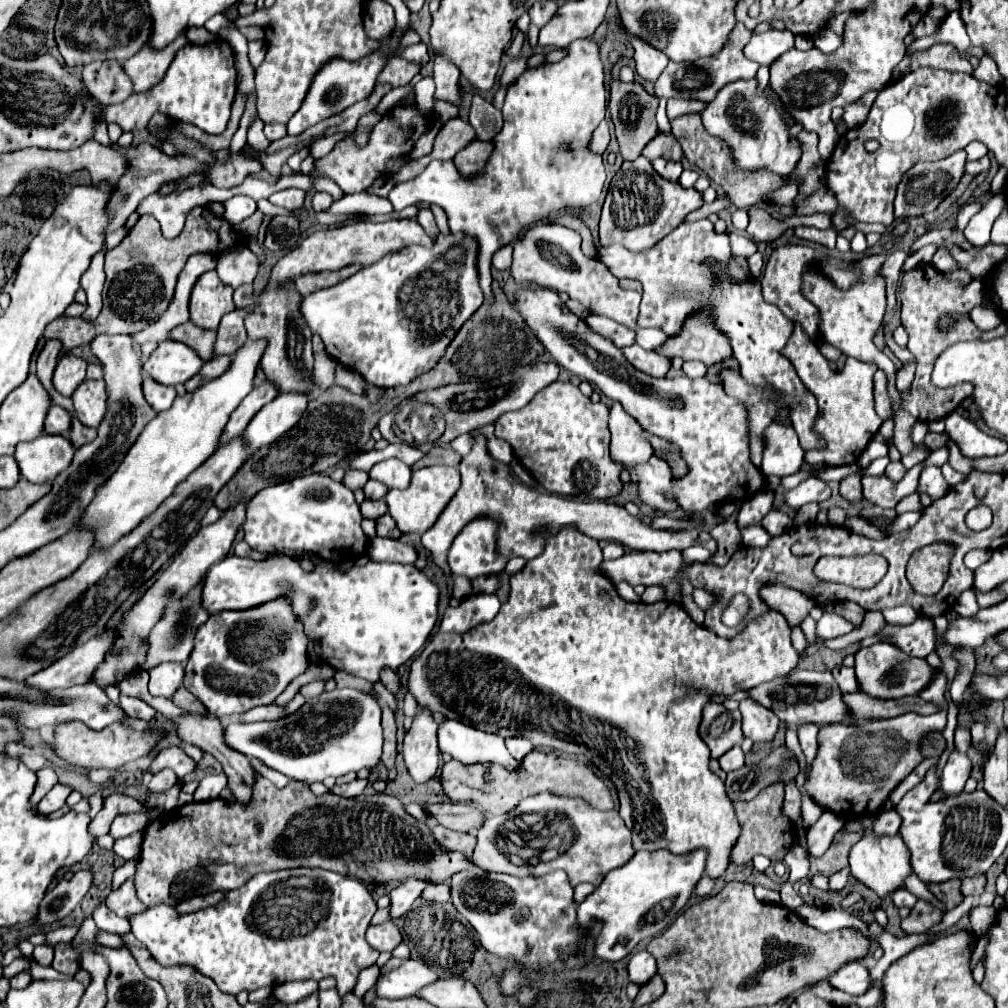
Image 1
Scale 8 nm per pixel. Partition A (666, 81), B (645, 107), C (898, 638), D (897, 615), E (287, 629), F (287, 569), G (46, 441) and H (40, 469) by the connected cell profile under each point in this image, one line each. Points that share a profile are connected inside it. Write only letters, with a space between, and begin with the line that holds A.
A
B
C
D
E
F
G H

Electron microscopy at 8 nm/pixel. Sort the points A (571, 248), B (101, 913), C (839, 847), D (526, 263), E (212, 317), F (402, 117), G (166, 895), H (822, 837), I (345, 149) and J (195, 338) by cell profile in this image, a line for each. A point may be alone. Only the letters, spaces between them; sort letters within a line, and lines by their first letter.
A D
B
C
E
F I
G
H
J

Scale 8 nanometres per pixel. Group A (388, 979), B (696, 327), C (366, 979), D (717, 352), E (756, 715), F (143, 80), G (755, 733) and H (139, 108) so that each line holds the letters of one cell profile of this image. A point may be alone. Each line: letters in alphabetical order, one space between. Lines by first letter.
A
B D
C
E G
F
H

